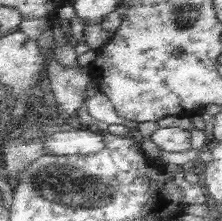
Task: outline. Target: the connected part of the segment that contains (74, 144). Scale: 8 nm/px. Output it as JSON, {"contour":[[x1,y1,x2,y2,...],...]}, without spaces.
{"contour":[[81,127,78,130,53,132,47,136,47,141,42,146,50,155,93,155,107,146,103,136,104,132]]}

